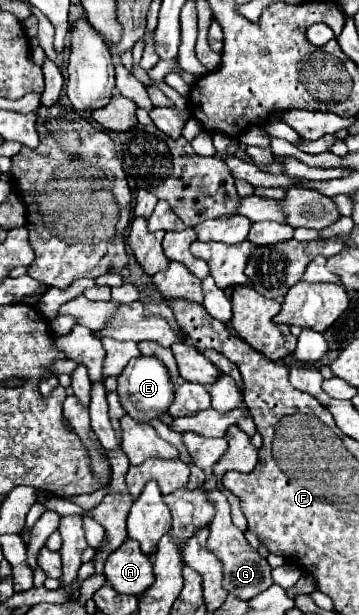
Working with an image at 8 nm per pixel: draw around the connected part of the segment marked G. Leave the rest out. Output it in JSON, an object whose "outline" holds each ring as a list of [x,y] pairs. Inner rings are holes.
{"outline":[[[209,489],[207,495],[211,495],[211,503],[215,503],[215,517],[209,523],[209,539],[207,539],[207,549],[217,555],[217,559],[223,563],[223,587],[227,593],[239,597],[239,599],[251,599],[257,593],[265,591],[267,587],[273,585],[271,579],[271,567],[267,559],[263,559],[245,539],[243,531],[239,531],[231,523],[231,513],[229,513],[229,503],[227,497],[219,489]]]}

